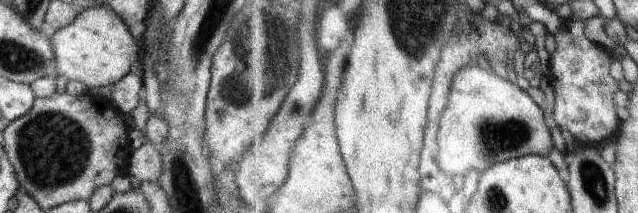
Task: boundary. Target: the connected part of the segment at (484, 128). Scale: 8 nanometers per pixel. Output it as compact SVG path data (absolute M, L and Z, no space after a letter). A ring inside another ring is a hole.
M480 65L463 68L461 75L457 75L453 103L449 103L449 111L445 111L439 143L443 147L441 163L445 169L453 171L453 175L465 175L466 171L473 171L473 167L485 171L499 161L509 161L523 155L549 156L555 148L545 110L539 107L539 103L520 86ZM457 161L461 167L455 167Z

